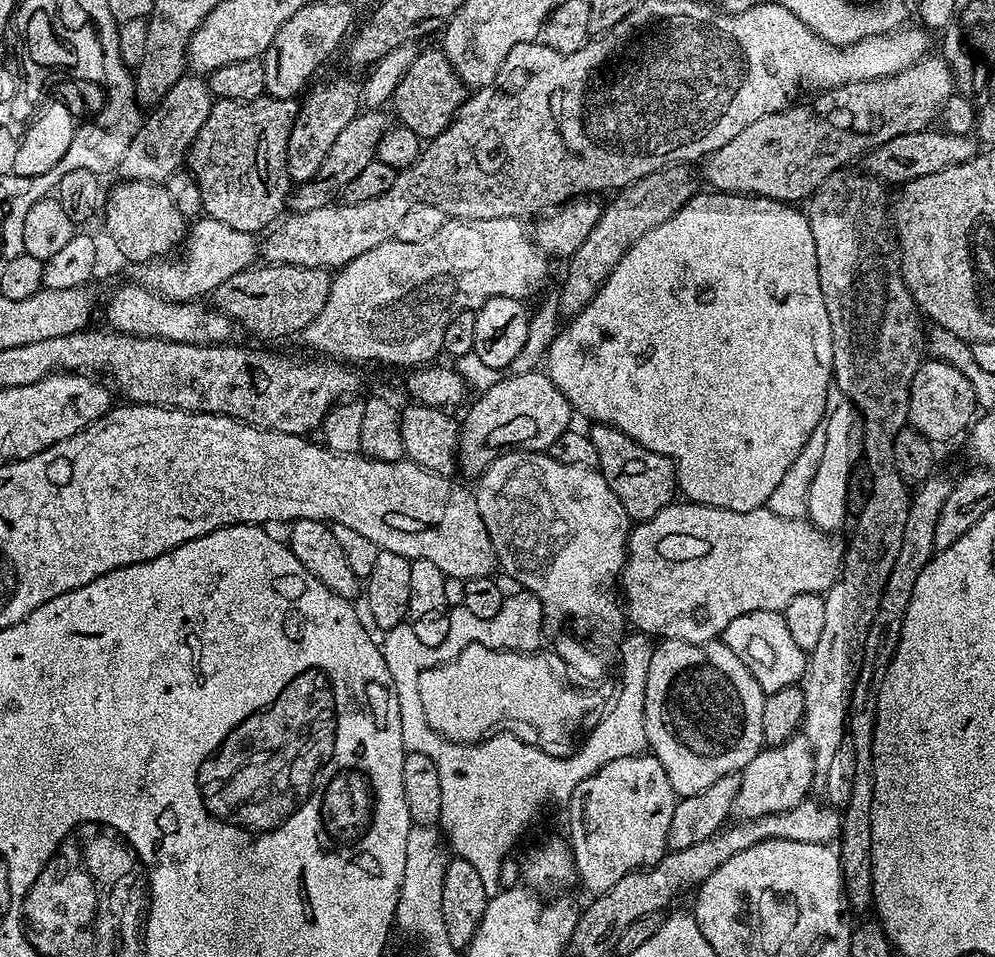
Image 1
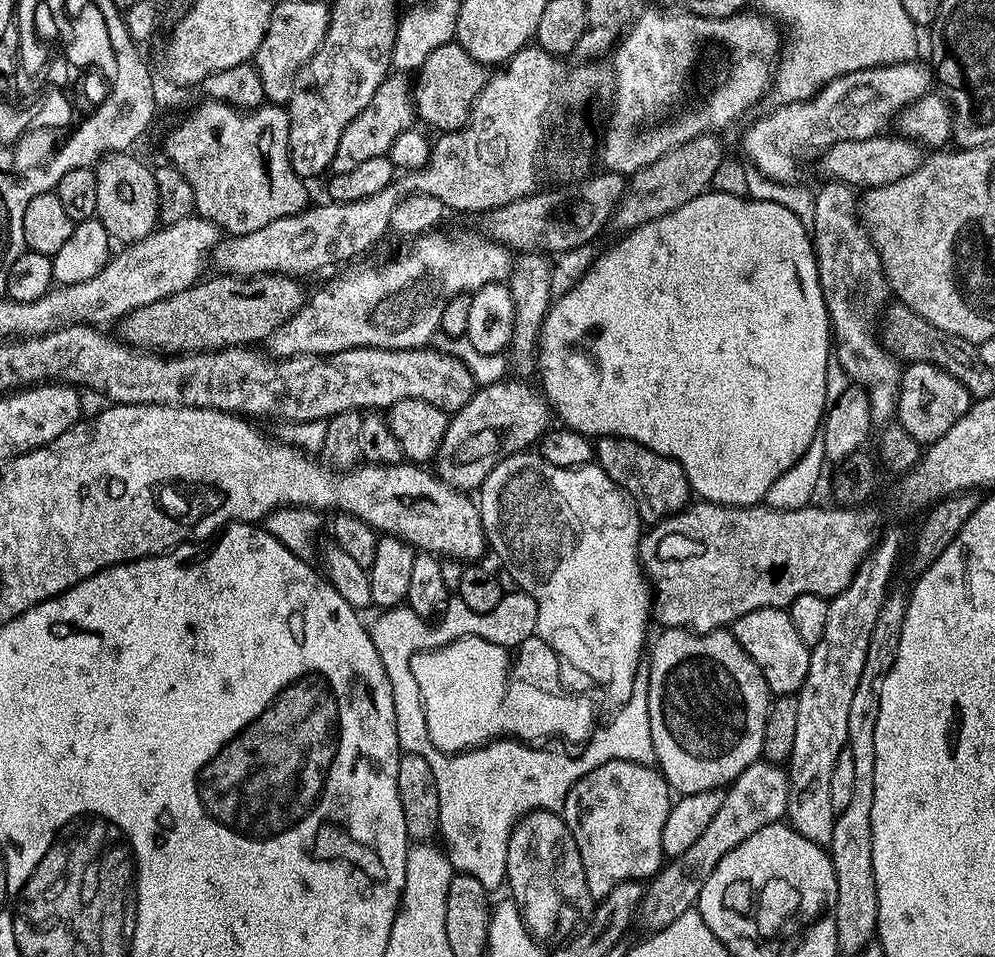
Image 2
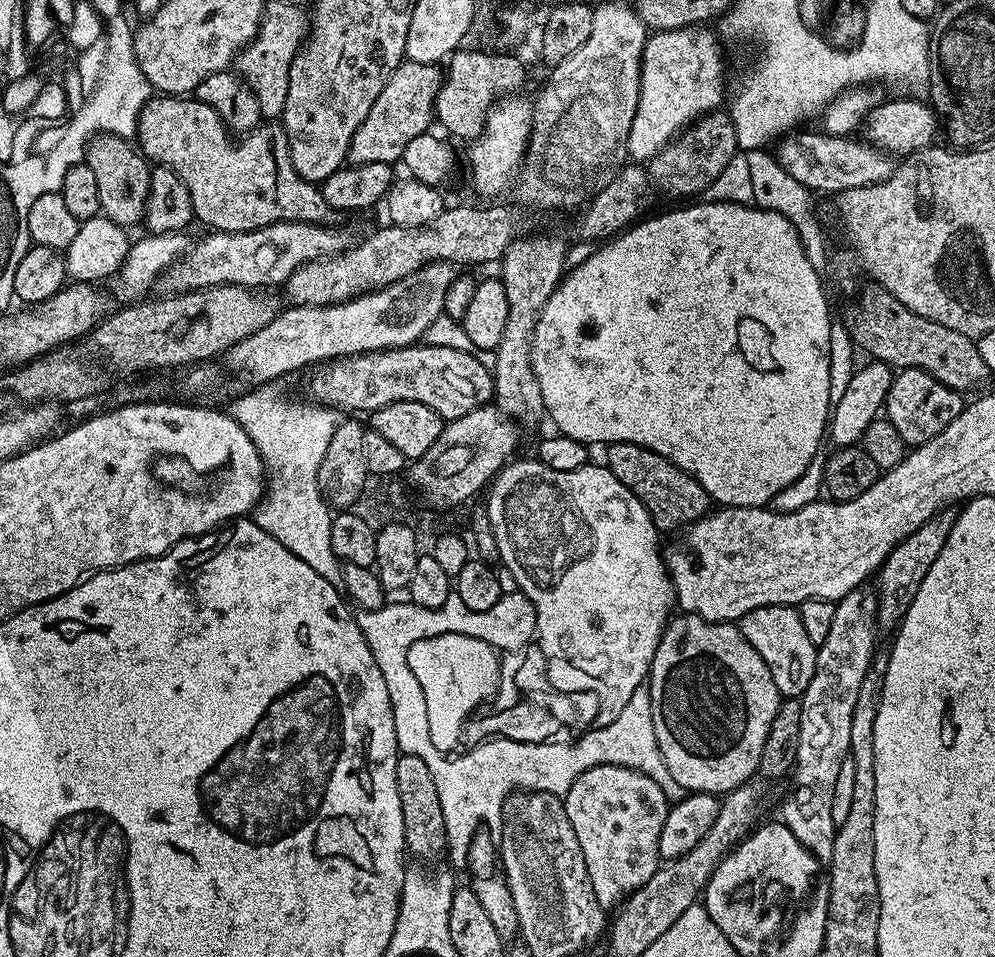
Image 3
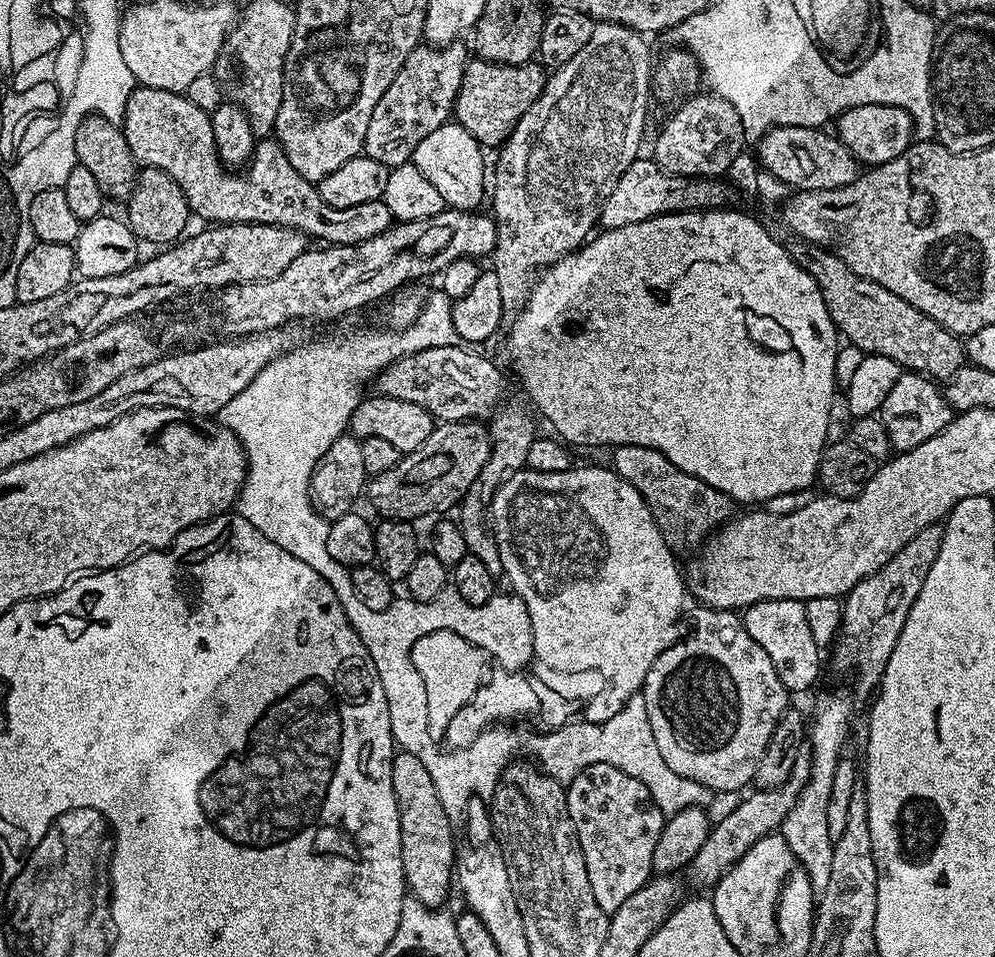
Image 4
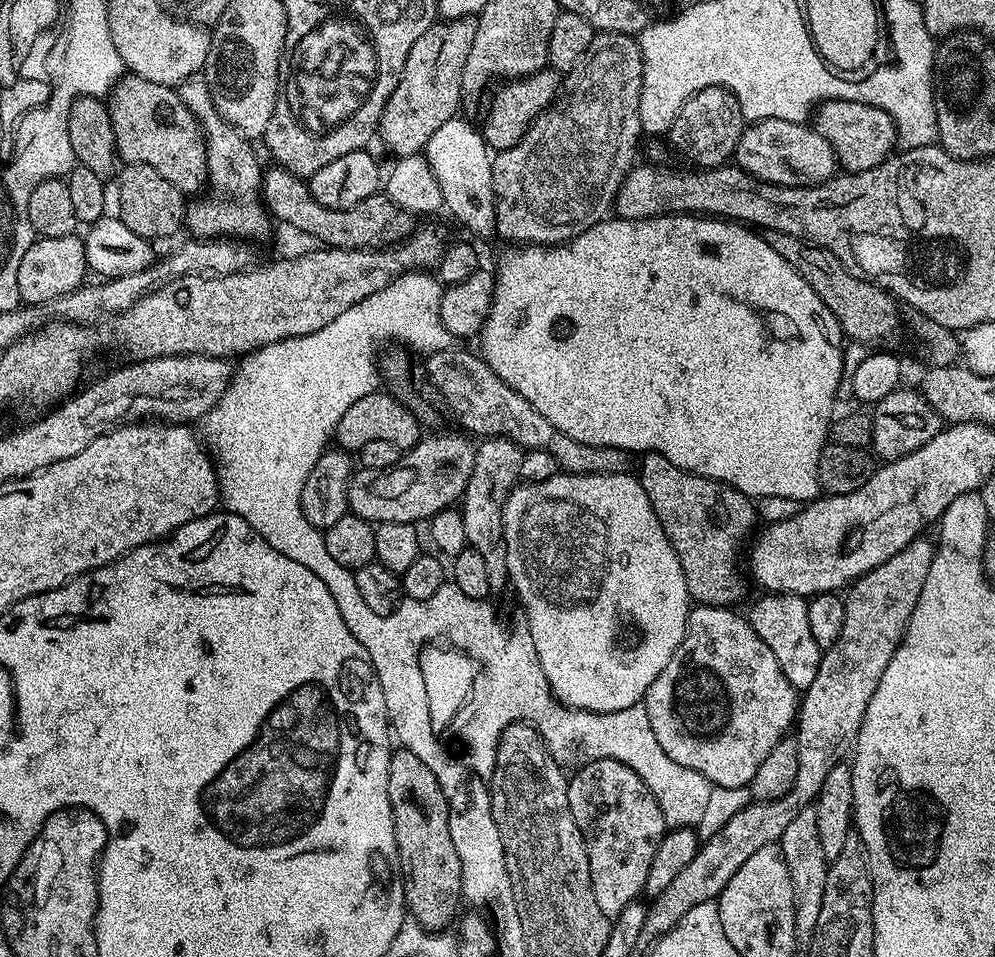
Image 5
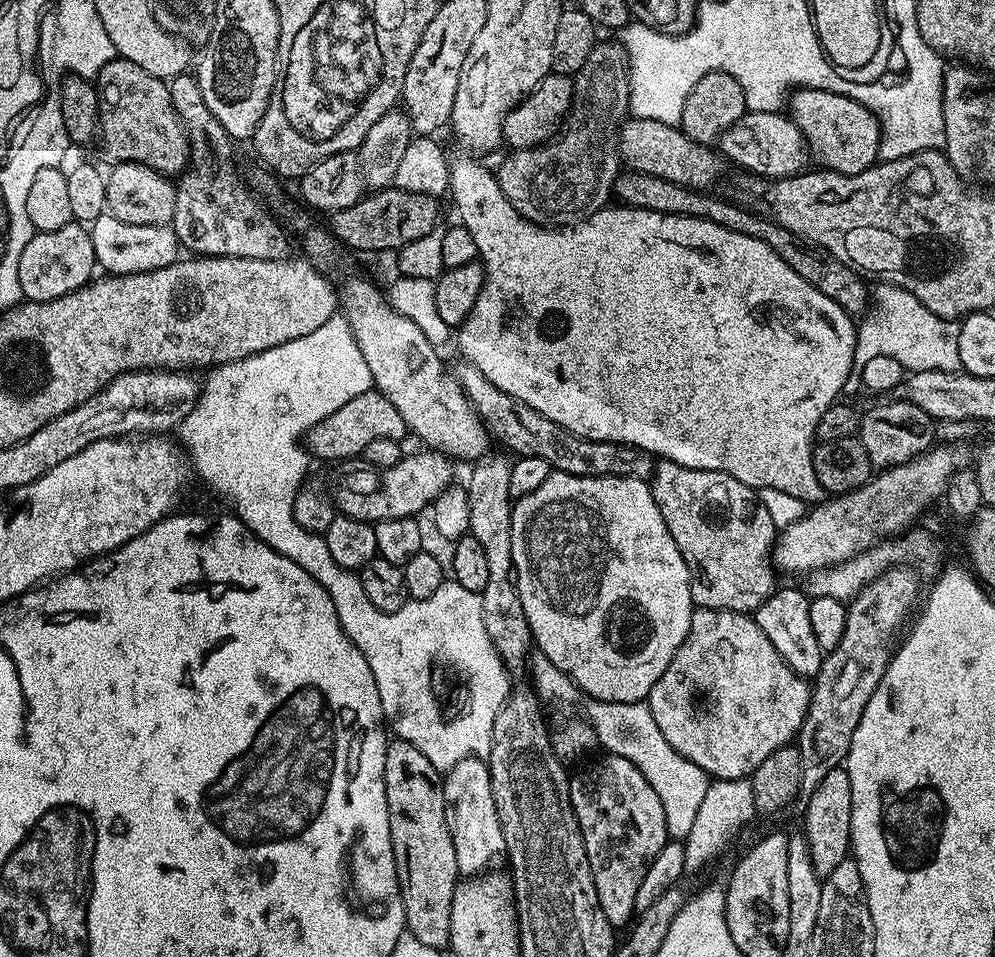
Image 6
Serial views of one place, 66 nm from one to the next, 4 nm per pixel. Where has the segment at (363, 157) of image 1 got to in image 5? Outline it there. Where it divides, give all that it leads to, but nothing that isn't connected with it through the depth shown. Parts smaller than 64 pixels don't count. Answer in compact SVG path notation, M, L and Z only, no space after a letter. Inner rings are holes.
M466 16L433 23L426 34L414 42L414 50L410 50L410 58L406 58L398 86L394 86L394 94L390 94L390 102L386 102L386 110L382 110L380 119L379 143L384 143L393 152L393 157L423 153L424 146L430 142L430 134L434 134L442 122L459 113L456 111L464 92L462 74L470 46L474 46L475 33L476 20Z

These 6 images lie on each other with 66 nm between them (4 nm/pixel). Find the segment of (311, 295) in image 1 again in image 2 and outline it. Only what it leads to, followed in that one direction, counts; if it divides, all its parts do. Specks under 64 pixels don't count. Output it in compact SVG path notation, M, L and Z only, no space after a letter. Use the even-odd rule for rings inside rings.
M216 274L213 280L203 279L192 288L162 298L158 302L150 302L146 306L138 306L119 321L119 339L132 348L143 348L149 352L161 354L183 354L186 352L216 352L220 348L238 348L256 346L267 341L280 326L294 318L306 303L306 292L299 279L294 276L233 276Z

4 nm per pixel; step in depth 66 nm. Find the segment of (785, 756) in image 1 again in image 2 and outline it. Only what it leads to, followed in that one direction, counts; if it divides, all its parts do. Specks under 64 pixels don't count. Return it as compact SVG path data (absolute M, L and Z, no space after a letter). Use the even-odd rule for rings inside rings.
M761 758L746 766L746 770L742 770L742 774L738 774L738 778L727 785L722 807L718 814L714 814L710 826L706 826L702 838L698 838L698 842L694 842L686 854L669 859L651 877L644 889L644 897L640 900L639 923L644 923L648 930L665 928L670 926L670 922L682 918L682 914L693 911L697 907L706 878L710 878L714 866L718 866L721 858L731 848L750 838L754 830L762 830L762 826L770 826L785 819L789 794L788 773L781 765Z

